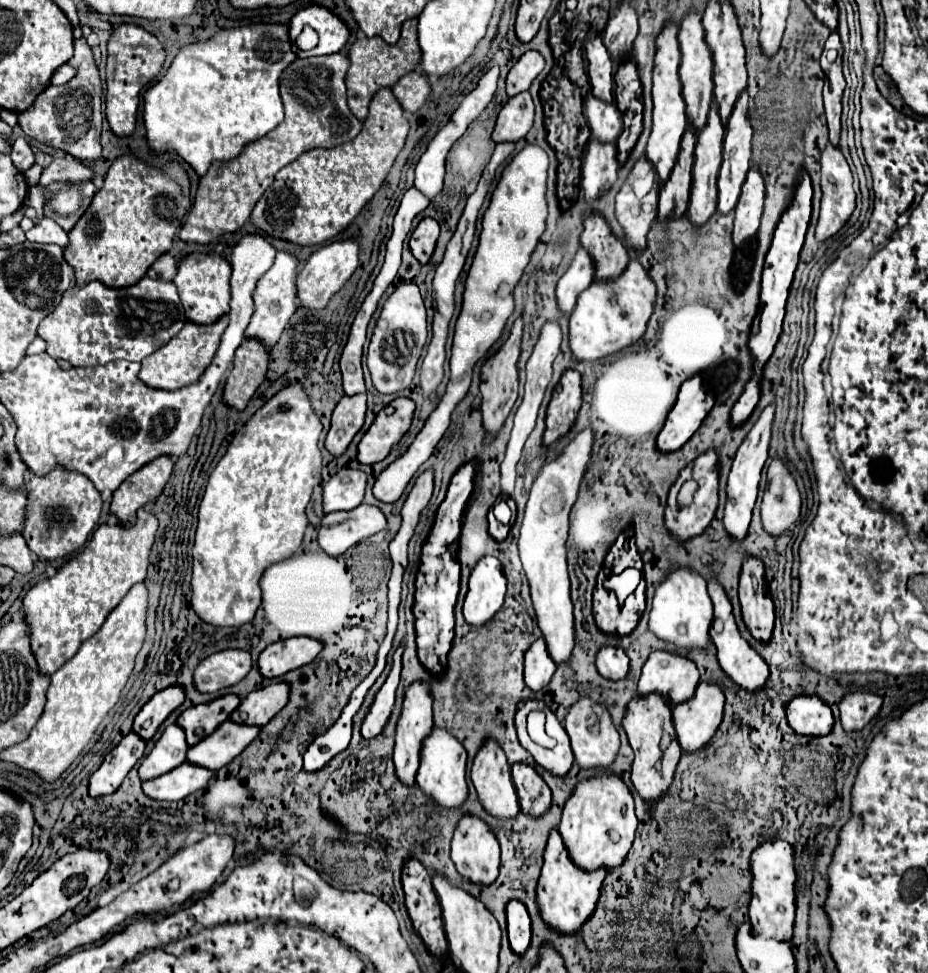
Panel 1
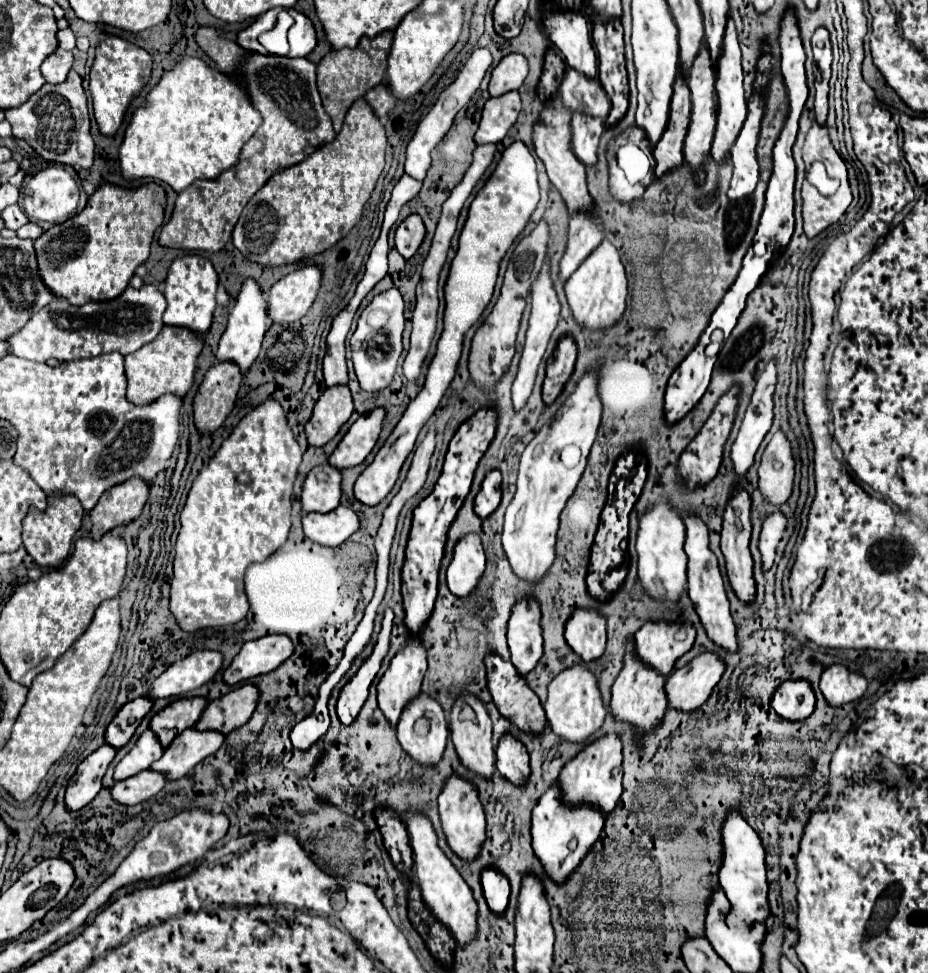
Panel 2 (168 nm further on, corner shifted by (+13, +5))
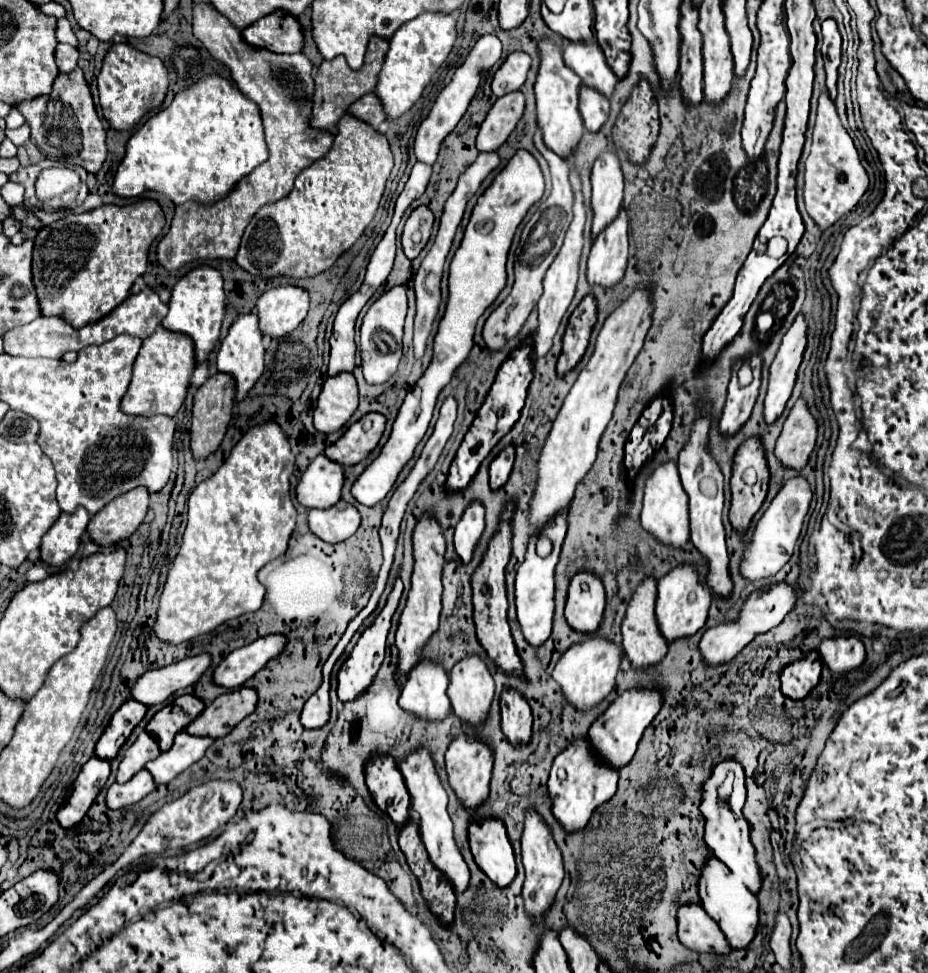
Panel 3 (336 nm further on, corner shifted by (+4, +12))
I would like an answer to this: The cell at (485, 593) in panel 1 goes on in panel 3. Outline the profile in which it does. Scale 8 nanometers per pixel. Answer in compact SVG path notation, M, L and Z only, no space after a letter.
M473 501L465 507L457 527L455 527L455 551L461 557L463 563L469 561L469 557L473 555L473 549L477 545L477 541L481 539L483 527L485 527L485 507L481 501Z

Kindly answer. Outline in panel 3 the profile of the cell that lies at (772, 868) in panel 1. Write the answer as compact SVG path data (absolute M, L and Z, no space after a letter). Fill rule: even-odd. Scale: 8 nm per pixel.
M725 759L725 761L719 761L715 767L713 767L713 773L709 775L709 779L703 783L703 795L701 795L701 805L699 805L699 811L701 815L705 817L705 843L709 845L709 849L715 853L715 857L719 861L723 861L729 871L743 881L743 885L753 891L753 893L759 893L761 889L761 873L759 873L759 867L757 867L757 861L755 861L755 847L749 839L749 823L745 821L741 809L745 805L745 775L743 775L743 767L741 763L737 763L735 759ZM733 771L735 773L735 781L733 781L733 791L731 791L731 797L729 799L723 799L719 793L717 793L717 785L725 781L727 773Z

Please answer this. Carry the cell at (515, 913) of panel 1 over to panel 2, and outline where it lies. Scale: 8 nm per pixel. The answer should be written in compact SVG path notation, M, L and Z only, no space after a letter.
M488 868L482 872L482 890L484 890L484 898L490 906L490 910L498 916L502 916L508 908L508 900L510 900L510 884L508 878L500 872L496 872L494 868Z

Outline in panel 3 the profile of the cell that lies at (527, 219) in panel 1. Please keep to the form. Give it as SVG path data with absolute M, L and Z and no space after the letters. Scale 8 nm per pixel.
M517 151L513 159L507 163L507 167L493 179L493 183L477 199L477 205L465 229L465 237L449 265L449 299L445 305L445 313L439 321L437 335L433 339L433 359L425 369L425 373L421 375L421 379L405 395L405 401L393 423L393 431L387 443L383 445L379 457L373 459L373 463L357 477L357 481L351 487L351 495L361 505L367 507L377 505L391 491L403 465L413 457L413 451L421 441L421 437L425 435L429 421L433 417L439 391L451 381L455 369L467 359L473 347L473 333L477 319L505 287L507 281L505 263L513 235L523 217L527 215L529 207L543 197L543 189L545 189L543 173L535 157L527 151Z

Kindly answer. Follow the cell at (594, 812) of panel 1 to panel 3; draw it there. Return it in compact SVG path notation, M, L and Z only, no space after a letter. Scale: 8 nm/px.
M653 687L653 689L627 689L603 711L603 715L599 715L595 719L595 723L589 729L589 739L605 763L609 763L615 769L621 769L623 765L627 765L633 759L643 731L649 727L649 723L655 719L655 715L659 713L659 709L663 705L661 695L663 695L661 689L657 689L657 687Z

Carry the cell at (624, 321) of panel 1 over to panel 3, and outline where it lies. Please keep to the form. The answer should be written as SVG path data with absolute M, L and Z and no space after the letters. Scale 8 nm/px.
M619 211L617 219L611 221L593 241L591 255L587 261L587 279L591 285L613 287L617 285L627 269L627 213Z

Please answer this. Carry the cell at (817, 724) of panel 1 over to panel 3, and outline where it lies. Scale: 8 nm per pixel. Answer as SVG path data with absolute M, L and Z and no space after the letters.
M817 651L807 653L805 657L789 663L781 671L781 691L789 699L805 699L809 691L819 683L821 677L821 657Z

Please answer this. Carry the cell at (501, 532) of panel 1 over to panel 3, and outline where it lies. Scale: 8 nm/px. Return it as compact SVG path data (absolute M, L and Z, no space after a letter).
M509 445L491 461L491 465L489 465L491 489L499 489L507 483L507 477L509 477L511 467L513 467L513 457L515 457L515 447Z

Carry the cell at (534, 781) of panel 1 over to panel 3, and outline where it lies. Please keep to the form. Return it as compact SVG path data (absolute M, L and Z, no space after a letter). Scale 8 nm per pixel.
M515 689L501 693L501 727L511 743L525 743L531 737L531 707Z

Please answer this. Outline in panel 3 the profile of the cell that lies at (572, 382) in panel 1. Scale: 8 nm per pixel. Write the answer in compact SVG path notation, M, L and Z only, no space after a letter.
M585 295L583 301L577 305L577 309L569 317L567 331L563 335L563 351L557 361L557 375L563 377L569 369L573 369L587 345L589 345L589 335L593 331L593 325L597 321L597 301L593 295Z

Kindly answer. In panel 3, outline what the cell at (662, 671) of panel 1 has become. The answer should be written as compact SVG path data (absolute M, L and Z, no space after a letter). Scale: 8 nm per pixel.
M683 563L673 567L667 575L663 575L659 579L659 597L655 611L657 611L659 629L665 635L665 639L673 641L679 637L689 637L695 635L699 629L703 629L711 599L713 599L711 589L699 581L699 575L693 565Z

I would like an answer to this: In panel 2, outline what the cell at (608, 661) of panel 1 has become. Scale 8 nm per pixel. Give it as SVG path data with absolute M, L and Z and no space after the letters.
M576 610L566 624L564 638L584 662L598 660L606 648L606 620L592 610Z

